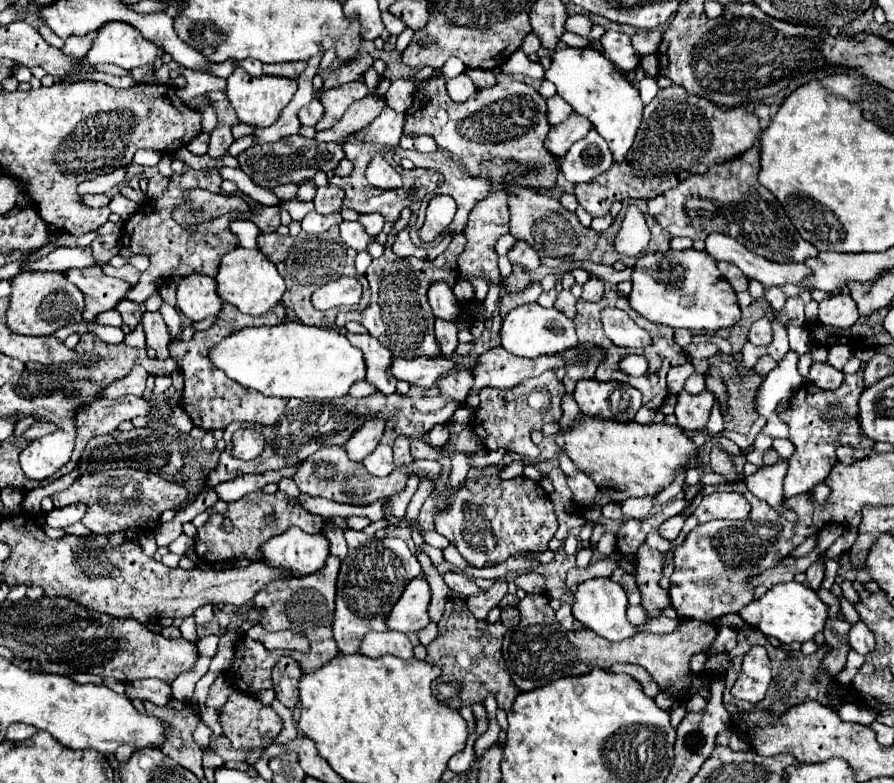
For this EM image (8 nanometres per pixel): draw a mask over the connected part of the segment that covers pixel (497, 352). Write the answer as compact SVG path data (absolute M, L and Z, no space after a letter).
M502 347L490 349L476 359L474 393L478 393L484 387L494 387L494 389L506 391L530 377L538 377L546 369L560 369L564 365L566 365L566 359L562 359L560 355L522 359L522 357L510 355Z

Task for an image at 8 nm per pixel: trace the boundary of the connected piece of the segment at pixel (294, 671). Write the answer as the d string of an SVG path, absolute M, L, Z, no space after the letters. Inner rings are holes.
M282 657L276 669L272 671L276 699L282 701L290 711L296 709L300 695L298 695L298 679L302 677L300 667L292 657Z

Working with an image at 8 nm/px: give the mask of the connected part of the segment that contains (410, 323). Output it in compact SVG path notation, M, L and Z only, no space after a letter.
M396 233L388 235L388 243L386 243L386 251L382 257L374 259L372 265L366 271L368 283L370 283L370 291L372 291L372 305L358 313L346 313L348 321L360 321L382 345L386 345L390 349L390 353L394 357L404 357L404 359L416 359L416 357L432 357L432 355L440 355L438 351L438 343L434 339L432 333L432 309L426 303L426 291L430 287L430 283L434 281L446 281L446 283L456 283L456 259L462 253L464 245L466 245L466 237L464 233L454 235L452 243L448 245L448 249L438 255L434 261L416 261L416 259L400 259L392 253L390 245L394 243Z

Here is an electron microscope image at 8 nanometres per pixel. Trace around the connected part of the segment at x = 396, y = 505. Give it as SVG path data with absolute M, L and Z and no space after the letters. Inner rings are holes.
M412 477L412 479L408 481L408 489L404 489L400 495L388 499L388 507L390 507L390 513L392 513L394 517L398 517L398 519L404 517L406 507L408 507L408 503L410 503L410 499L412 499L412 495L414 495L416 489L418 489L418 483L416 483L416 479Z

